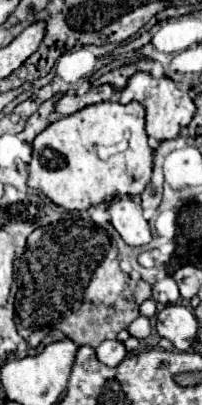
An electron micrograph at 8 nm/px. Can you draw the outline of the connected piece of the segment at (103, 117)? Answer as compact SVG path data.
M101 102L91 104L71 116L51 122L35 140L33 140L33 160L29 162L29 180L27 184L43 192L51 202L65 210L87 210L89 206L111 202L113 196L121 194L141 194L149 184L153 168L153 150L147 144L145 134L145 108L139 102L119 104L119 102Z

